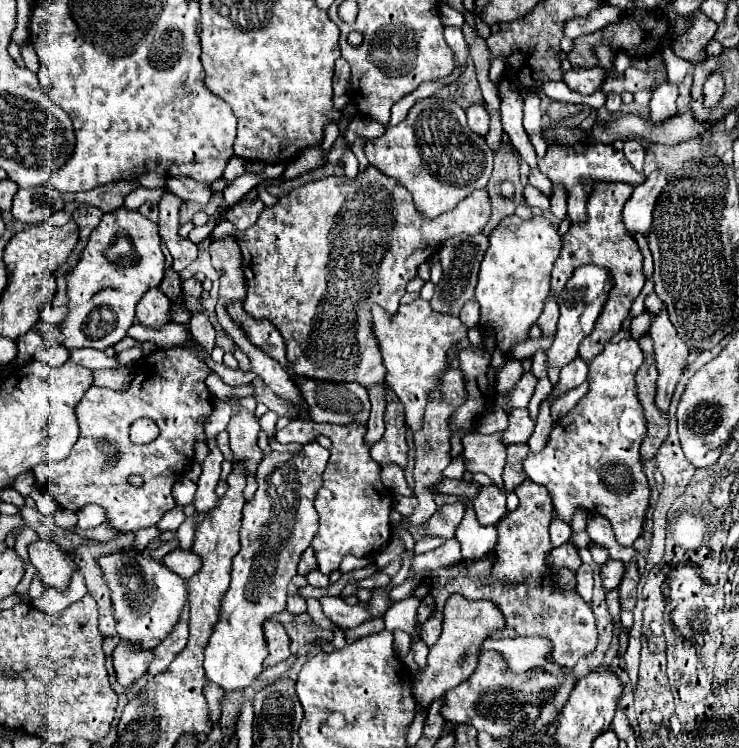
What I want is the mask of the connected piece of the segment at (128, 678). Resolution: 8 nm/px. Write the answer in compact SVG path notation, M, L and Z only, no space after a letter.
M120 640L120 644L112 652L116 680L128 690L132 686L132 682L146 672L148 664L152 662L152 656L154 656L152 650L146 650L132 642Z

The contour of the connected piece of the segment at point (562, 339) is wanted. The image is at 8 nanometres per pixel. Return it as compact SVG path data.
M582 266L574 272L574 276L568 280L564 292L558 296L558 306L560 306L560 320L558 320L558 330L554 336L552 346L546 350L546 366L566 366L570 364L576 356L578 356L578 344L592 332L596 318L602 312L604 300L608 298L610 292L610 284L612 278L608 276L608 272L604 272L604 268L598 266Z

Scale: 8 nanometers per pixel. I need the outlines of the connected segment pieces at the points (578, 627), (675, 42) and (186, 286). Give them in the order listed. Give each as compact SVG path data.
M526 486L516 490L520 504L514 512L498 522L498 544L490 556L482 560L462 560L454 566L426 572L422 576L432 580L432 598L436 610L430 620L420 628L422 642L430 648L440 636L442 610L452 594L460 594L468 600L492 600L498 604L506 618L504 632L494 632L492 638L516 638L516 636L546 636L552 640L554 662L566 668L574 668L576 662L594 652L598 642L598 630L592 608L574 590L558 590L548 576L546 556L552 550L548 526L554 516L550 494L544 486Z
M696 10L690 14L692 26L686 34L676 34L672 38L672 52L692 64L698 64L706 58L704 48L716 32L716 22L712 22L704 12Z
M194 278L184 280L184 282L182 282L182 294L184 294L184 296L192 296L192 298L200 298L200 294L202 294L202 284L200 284L198 280L194 280Z

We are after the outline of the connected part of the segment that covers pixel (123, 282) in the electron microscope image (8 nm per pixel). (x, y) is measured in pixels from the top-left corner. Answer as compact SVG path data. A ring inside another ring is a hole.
M124 206L112 212L106 212L100 224L96 226L96 230L92 232L80 262L66 276L70 312L68 312L68 318L62 322L64 346L68 350L74 350L74 348L106 350L108 346L114 346L116 342L120 342L126 330L132 326L136 304L150 288L162 282L162 276L164 276L164 254L160 248L158 224L142 216L138 210L128 210ZM112 248L114 248L114 254L118 256L130 256L128 262L110 260L106 252ZM102 306L110 308L116 314L114 328L108 334L102 334L102 330L90 328L86 324L88 314Z

